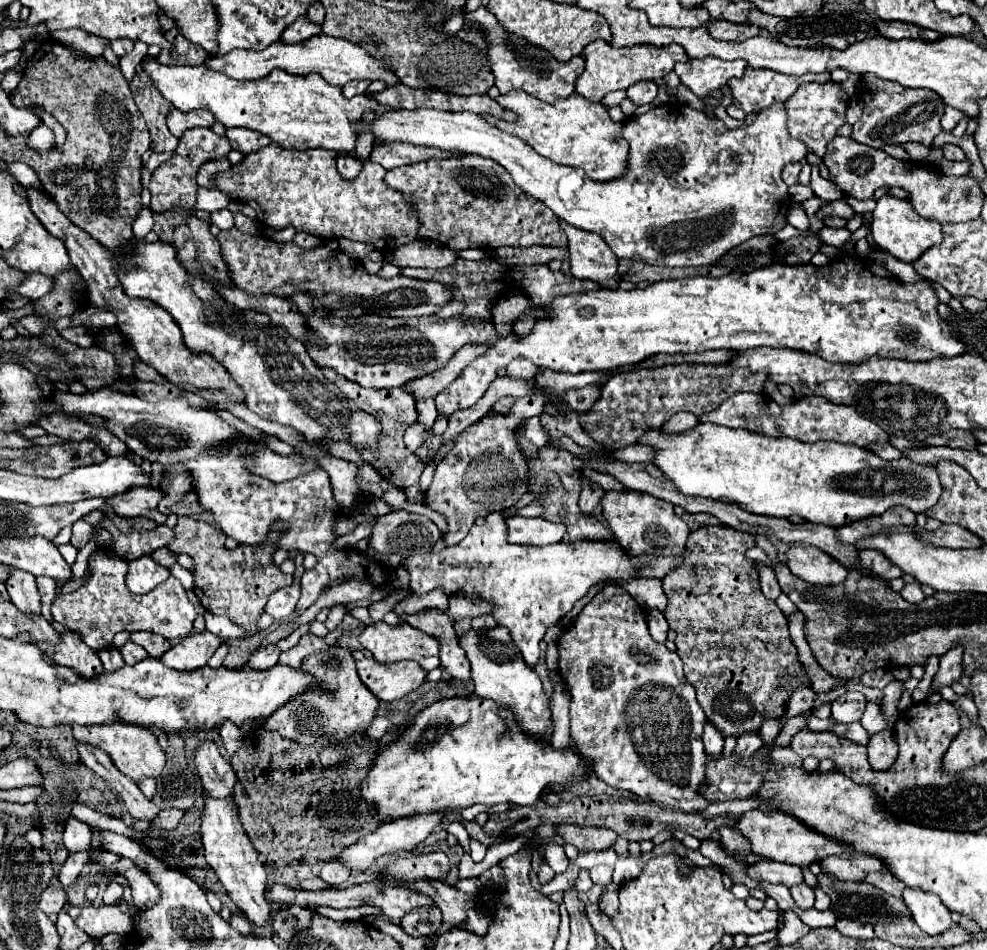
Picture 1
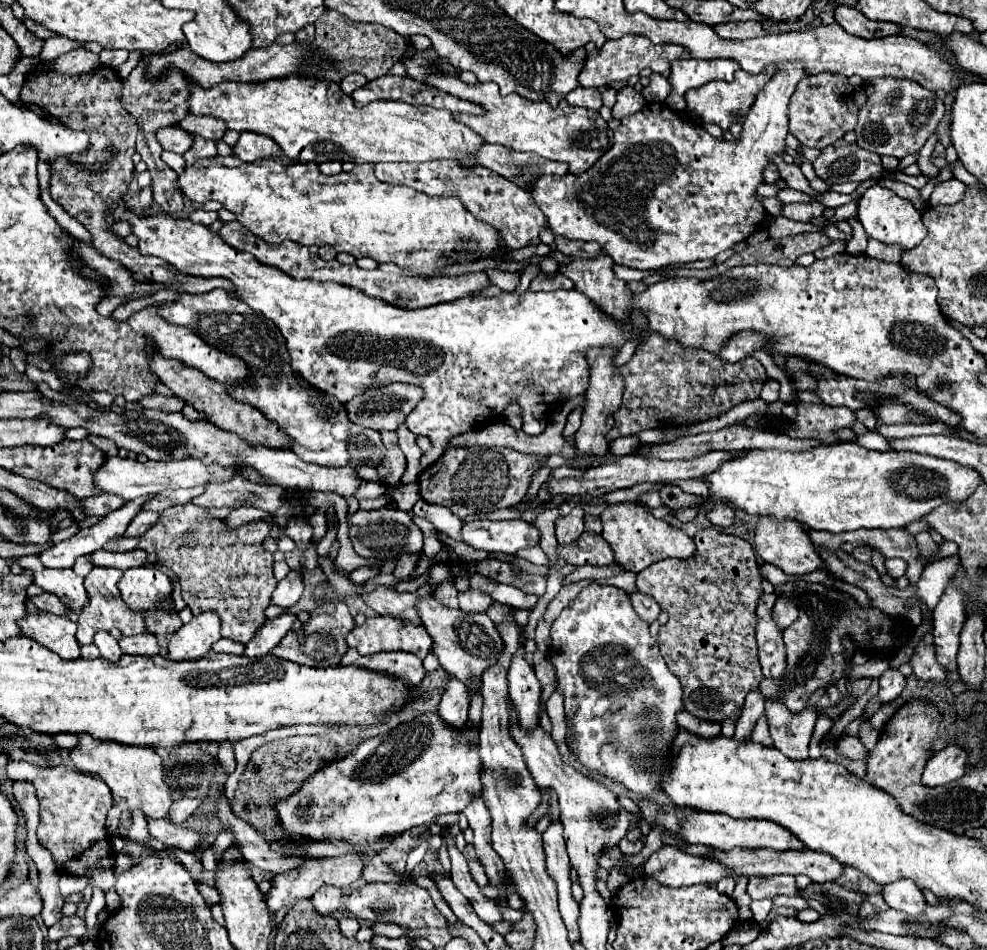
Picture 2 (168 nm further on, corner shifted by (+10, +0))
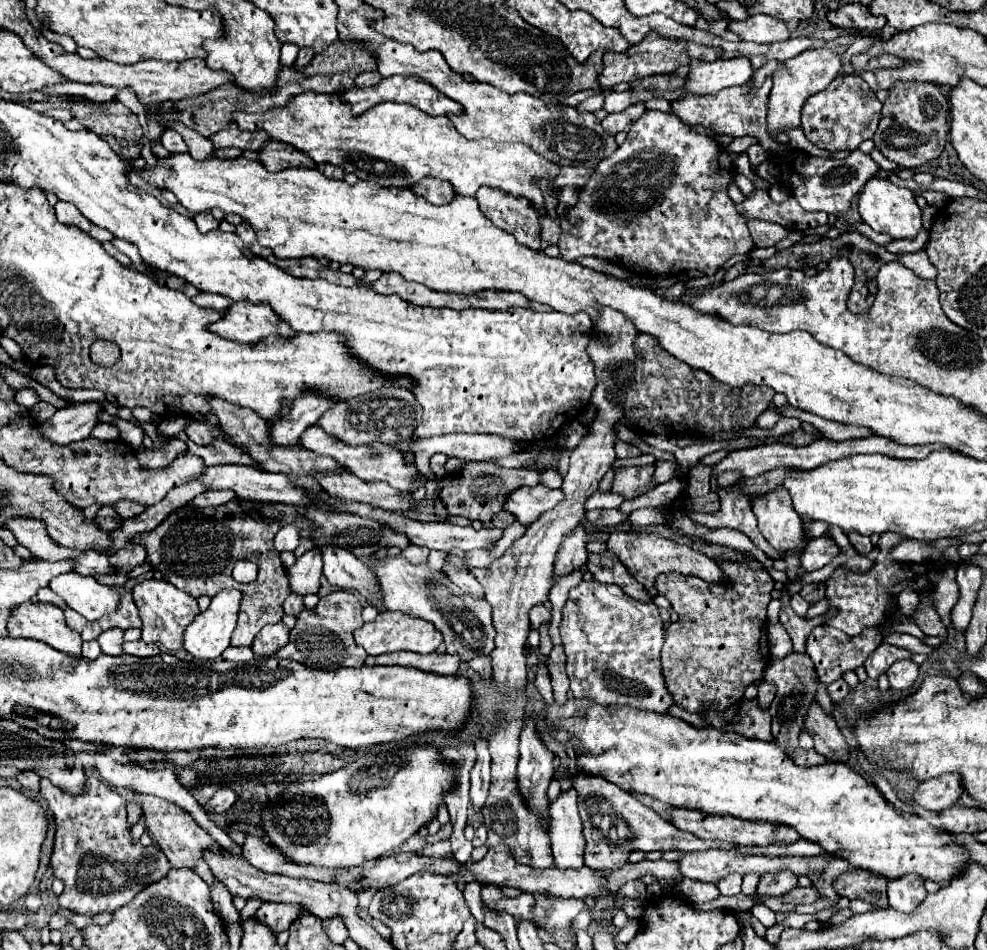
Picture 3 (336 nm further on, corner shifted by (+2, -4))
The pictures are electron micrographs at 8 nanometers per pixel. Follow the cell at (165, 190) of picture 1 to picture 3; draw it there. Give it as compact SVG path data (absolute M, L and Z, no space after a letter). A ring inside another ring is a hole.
M164 130L160 136L160 142L168 152L186 152L186 142L174 130Z

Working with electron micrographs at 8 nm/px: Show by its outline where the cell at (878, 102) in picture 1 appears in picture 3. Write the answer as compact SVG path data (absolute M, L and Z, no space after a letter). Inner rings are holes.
M898 82L890 88L890 96L882 108L878 132L872 140L888 160L902 168L918 168L942 154L948 134L948 112L948 100L936 84Z

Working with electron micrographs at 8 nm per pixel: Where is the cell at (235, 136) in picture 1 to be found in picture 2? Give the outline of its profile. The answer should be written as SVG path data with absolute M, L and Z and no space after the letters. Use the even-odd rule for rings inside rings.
M242 132L234 146L234 156L244 162L254 162L266 156L282 156L282 150L268 136L256 132Z

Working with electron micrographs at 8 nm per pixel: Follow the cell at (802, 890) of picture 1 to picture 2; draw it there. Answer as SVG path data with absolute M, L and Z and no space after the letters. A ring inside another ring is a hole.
M770 876L770 878L752 878L748 882L748 894L754 900L762 900L762 898L772 898L778 894L786 894L786 896L798 896L798 886L794 876Z

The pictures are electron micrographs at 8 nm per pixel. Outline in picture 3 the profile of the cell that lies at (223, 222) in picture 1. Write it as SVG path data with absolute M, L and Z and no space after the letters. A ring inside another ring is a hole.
M202 212L202 214L196 214L194 216L194 222L196 222L196 226L198 226L198 230L200 232L210 232L210 230L216 230L218 228L218 222L214 220L214 216L208 212Z

